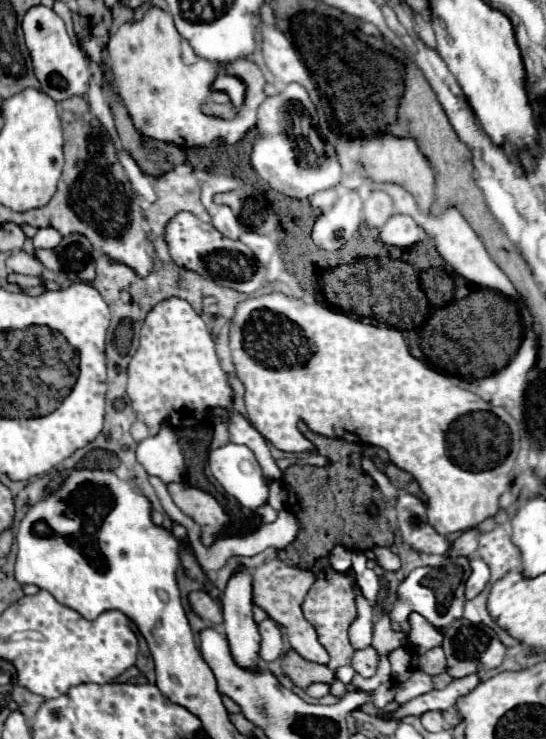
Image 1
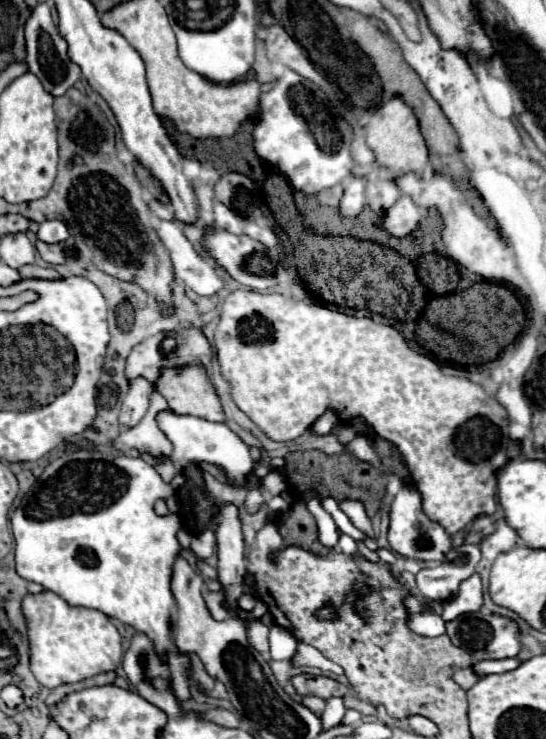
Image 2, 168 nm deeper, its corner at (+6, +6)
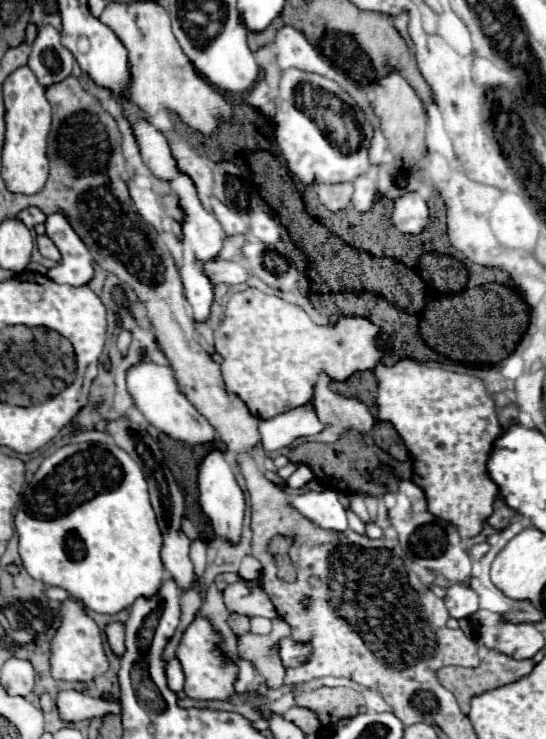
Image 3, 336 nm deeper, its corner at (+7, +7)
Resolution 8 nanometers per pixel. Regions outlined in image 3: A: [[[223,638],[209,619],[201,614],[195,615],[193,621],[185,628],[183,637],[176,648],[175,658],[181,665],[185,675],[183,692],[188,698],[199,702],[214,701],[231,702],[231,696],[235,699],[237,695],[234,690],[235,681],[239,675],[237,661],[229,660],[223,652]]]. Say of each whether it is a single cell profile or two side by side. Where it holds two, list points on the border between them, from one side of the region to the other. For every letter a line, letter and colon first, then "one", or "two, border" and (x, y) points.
A: one

